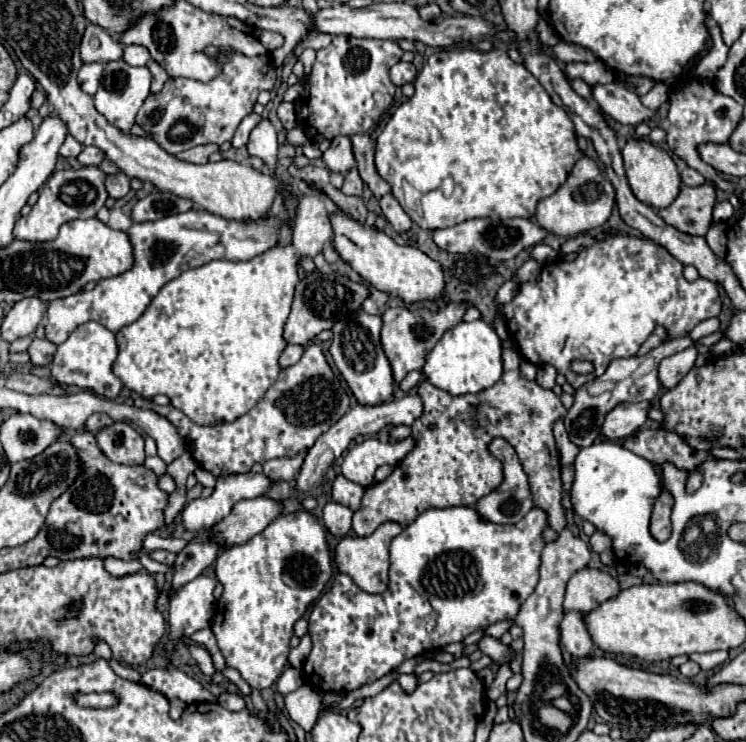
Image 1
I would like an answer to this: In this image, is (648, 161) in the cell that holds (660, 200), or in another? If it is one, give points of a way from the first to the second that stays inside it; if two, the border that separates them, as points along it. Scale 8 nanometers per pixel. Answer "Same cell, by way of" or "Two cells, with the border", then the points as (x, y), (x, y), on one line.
Same cell, by way of (651, 182)

